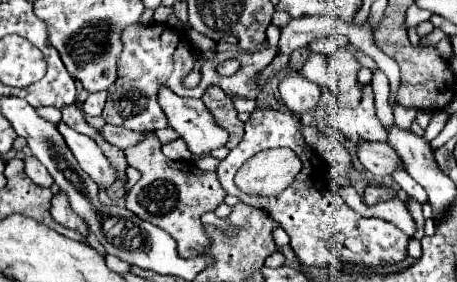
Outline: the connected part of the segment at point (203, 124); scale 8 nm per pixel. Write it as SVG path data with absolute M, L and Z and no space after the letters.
M161 85L157 97L169 125L181 135L191 153L209 153L227 143L227 131L213 121L201 99L179 97L165 85Z

